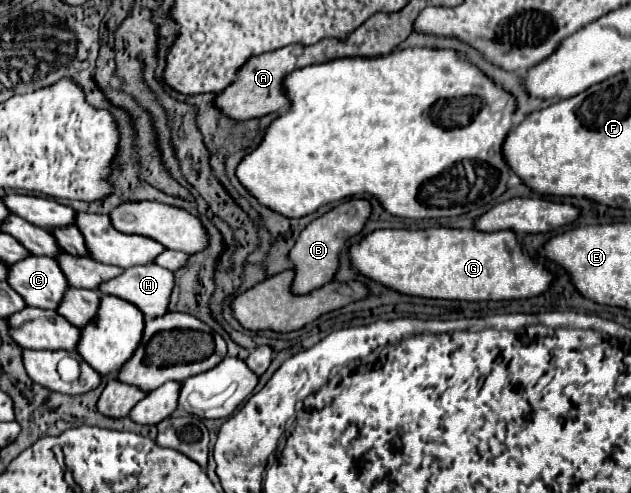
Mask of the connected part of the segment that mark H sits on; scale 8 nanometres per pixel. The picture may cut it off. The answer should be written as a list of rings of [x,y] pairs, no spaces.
[[[160,265],[128,267],[120,277],[100,285],[106,295],[116,295],[134,303],[146,319],[156,319],[168,313],[170,297],[174,291],[174,273]]]

